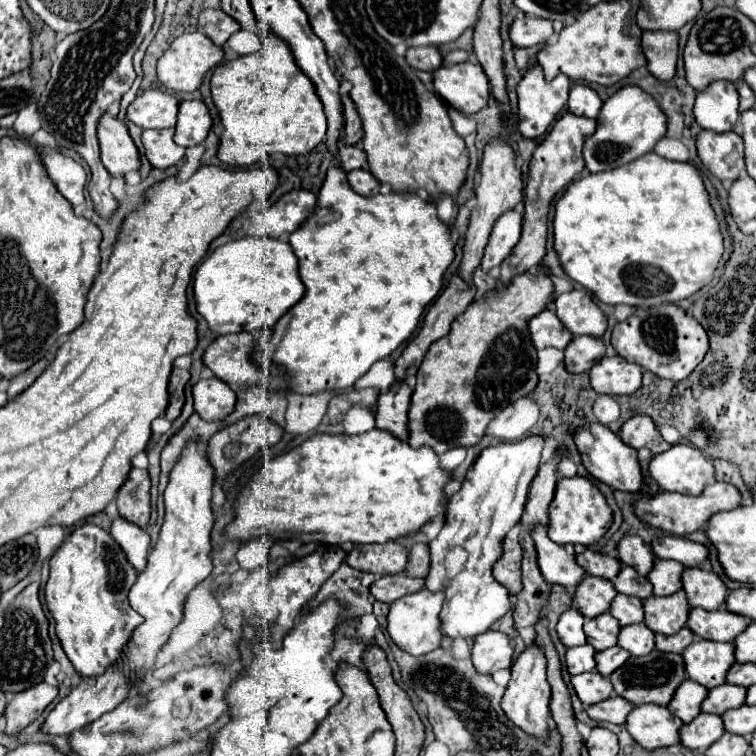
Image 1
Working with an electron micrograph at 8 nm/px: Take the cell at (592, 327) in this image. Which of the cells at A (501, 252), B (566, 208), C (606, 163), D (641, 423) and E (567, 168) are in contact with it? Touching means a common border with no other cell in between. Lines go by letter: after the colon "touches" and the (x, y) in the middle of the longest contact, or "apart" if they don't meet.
A: apart
B: touches (591, 295)
C: apart
D: apart
E: apart

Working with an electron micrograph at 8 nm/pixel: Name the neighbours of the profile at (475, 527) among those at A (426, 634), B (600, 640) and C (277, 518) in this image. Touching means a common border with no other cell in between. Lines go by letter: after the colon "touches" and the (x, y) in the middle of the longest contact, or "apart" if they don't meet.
A: touches (441, 606)
B: apart
C: touches (446, 507)

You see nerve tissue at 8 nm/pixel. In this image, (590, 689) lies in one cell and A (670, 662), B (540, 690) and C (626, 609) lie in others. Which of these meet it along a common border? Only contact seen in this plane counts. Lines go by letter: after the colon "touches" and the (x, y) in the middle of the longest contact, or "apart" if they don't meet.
A: touches (612, 685)
B: apart
C: apart

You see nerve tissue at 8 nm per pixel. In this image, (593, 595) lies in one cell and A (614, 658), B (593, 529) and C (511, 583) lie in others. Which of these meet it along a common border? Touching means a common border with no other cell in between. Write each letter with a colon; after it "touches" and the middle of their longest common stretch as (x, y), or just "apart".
A: apart
B: apart
C: apart

